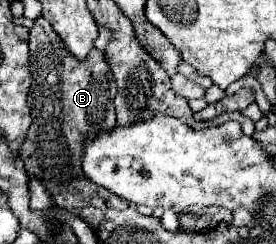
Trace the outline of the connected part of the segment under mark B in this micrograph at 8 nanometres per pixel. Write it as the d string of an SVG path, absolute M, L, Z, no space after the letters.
M45 17L35 19L29 31L29 69L33 83L27 101L33 125L21 147L25 169L45 185L59 209L71 211L91 227L97 227L105 217L105 209L115 207L121 211L127 207L127 201L89 181L81 169L85 141L115 127L113 73L97 49L89 53L87 61L75 59Z

